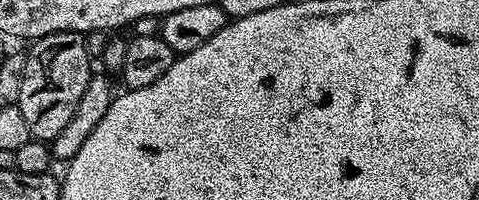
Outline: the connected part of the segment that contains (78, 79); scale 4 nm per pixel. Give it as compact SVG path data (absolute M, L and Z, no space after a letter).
M52 32L32 41L28 48L24 53L23 86L16 105L22 111L32 139L51 142L59 130L71 122L71 114L75 114L83 90L87 90L91 57L87 54L85 37L79 32Z

